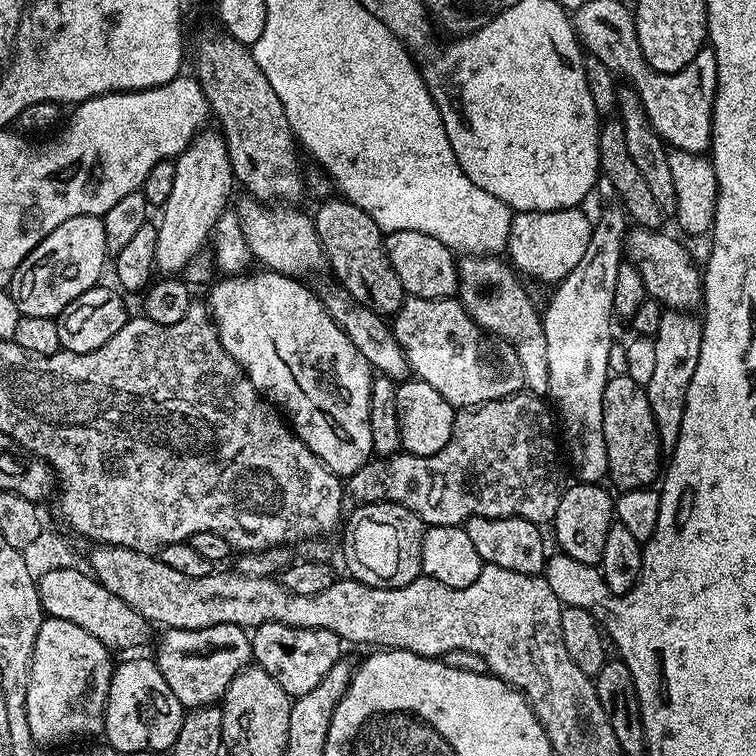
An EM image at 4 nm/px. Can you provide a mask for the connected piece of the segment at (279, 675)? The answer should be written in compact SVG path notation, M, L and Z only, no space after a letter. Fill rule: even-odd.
M260 624L251 633L252 659L282 690L295 698L310 694L326 674L330 666L342 659L342 641L337 632L321 628L295 628L289 624Z

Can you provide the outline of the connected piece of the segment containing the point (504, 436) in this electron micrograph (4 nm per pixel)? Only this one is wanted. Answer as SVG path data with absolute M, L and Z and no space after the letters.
M517 394L515 396L508 396L505 400L491 400L475 408L457 411L454 430L450 434L450 442L446 442L446 446L442 446L442 450L438 450L438 454L430 454L429 456L409 456L407 454L401 454L393 457L385 464L376 462L376 465L373 463L371 466L362 467L353 476L347 477L347 495L351 499L353 496L356 499L355 503L357 505L379 504L384 501L400 504L404 508L409 508L418 519L424 521L425 525L428 526L434 524L441 524L442 526L454 524L460 526L470 516L520 516L524 520L534 521L537 526L544 526L547 520L548 523L555 521L562 491L562 483L560 484L560 456L562 460L562 452L556 449L556 436L558 440L558 432L557 429L556 432L552 429L553 413L550 411L549 405L547 403L544 405L540 400L543 399L536 394Z

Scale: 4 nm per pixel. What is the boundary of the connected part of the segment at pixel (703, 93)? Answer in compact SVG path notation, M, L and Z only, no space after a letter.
M712 47L701 48L681 72L669 73L672 80L668 84L660 84L666 75L661 72L652 76L652 80L644 80L644 88L636 89L652 126L686 126L686 122L712 126L712 99L716 97L716 55Z

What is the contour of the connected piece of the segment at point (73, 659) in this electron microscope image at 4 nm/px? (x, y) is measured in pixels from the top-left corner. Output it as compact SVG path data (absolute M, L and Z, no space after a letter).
M45 619L38 630L26 690L26 722L37 745L103 733L104 706L114 671L114 660L108 656L110 649L94 634L86 634L82 626L69 620Z

